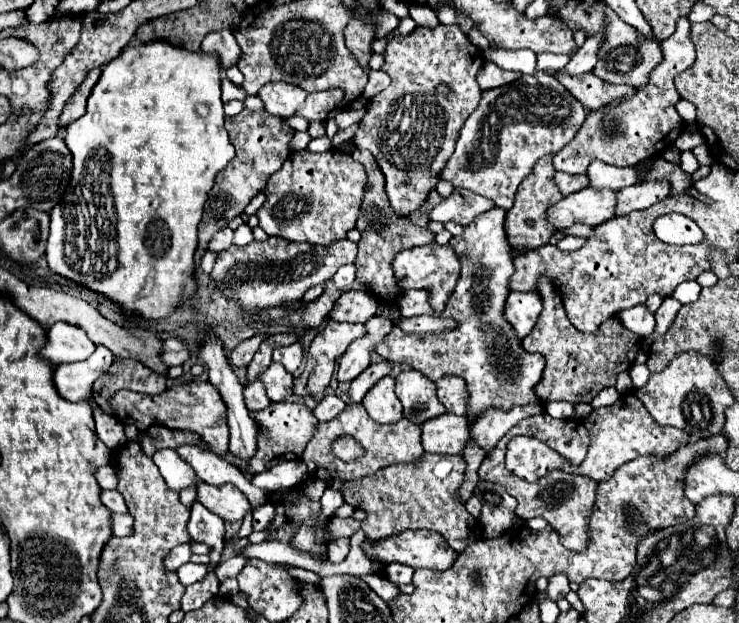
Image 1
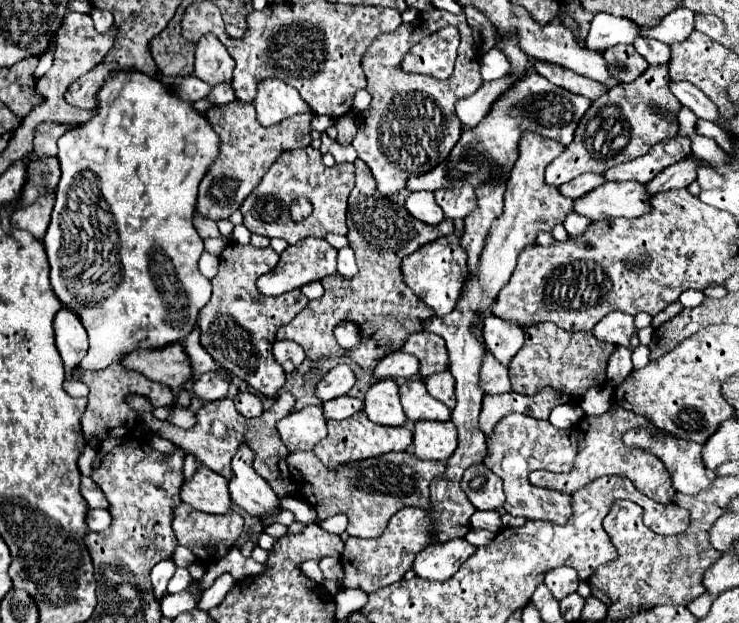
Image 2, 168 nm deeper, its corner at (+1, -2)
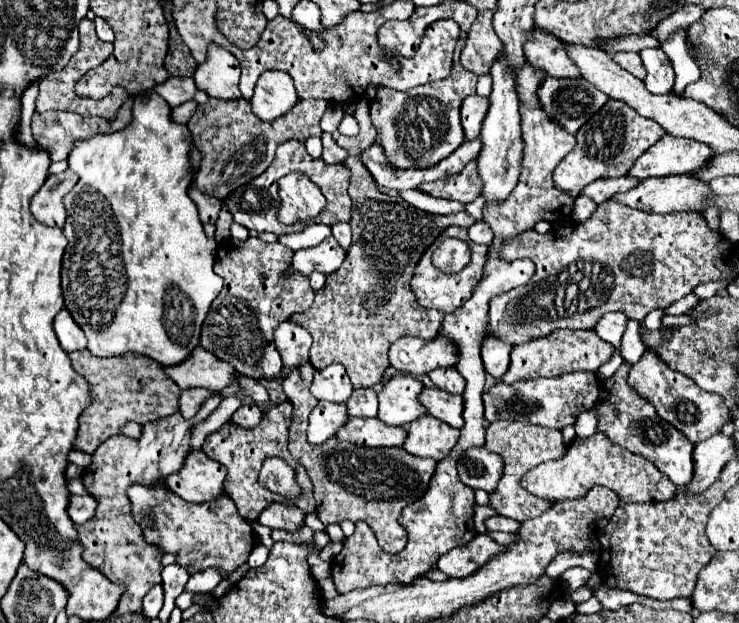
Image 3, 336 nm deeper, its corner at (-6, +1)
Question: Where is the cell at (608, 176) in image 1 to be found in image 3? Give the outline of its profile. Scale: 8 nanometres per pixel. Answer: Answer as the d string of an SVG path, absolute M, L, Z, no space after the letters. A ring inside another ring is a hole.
M662 136L636 160L628 174L634 178L688 174L704 168L712 156L714 152L696 140Z

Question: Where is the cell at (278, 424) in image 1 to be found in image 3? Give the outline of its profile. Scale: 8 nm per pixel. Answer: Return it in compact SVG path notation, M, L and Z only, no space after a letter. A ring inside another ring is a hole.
M318 402L316 408L310 412L308 442L322 444L324 440L332 438L348 420L350 420L350 416L348 416L346 404Z

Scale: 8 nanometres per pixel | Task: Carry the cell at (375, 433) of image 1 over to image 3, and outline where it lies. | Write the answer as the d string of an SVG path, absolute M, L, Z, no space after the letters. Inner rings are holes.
M352 418L346 426L338 430L336 438L368 448L402 446L406 440L406 430L388 426L378 418Z

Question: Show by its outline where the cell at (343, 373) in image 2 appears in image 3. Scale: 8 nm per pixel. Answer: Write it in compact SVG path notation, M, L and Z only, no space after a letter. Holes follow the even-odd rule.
M330 364L324 370L316 370L310 392L316 400L346 402L352 394L352 384L348 380L348 374L344 372L344 366Z

